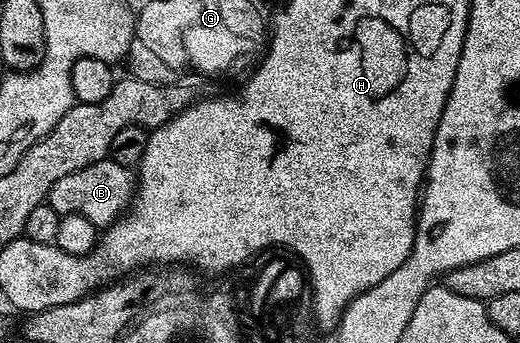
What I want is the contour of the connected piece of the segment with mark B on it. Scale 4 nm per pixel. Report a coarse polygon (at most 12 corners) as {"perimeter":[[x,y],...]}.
{"perimeter":[[106,157],[62,176],[46,205],[107,228],[134,197],[131,169]]}

